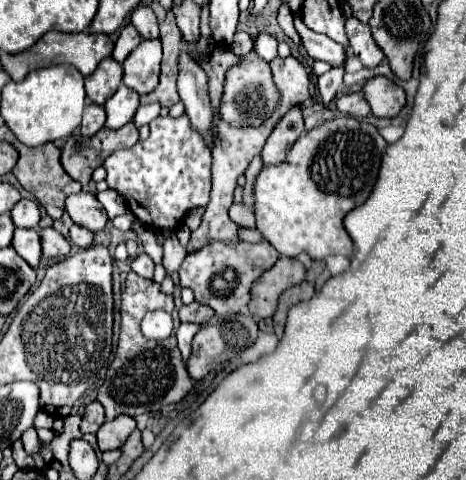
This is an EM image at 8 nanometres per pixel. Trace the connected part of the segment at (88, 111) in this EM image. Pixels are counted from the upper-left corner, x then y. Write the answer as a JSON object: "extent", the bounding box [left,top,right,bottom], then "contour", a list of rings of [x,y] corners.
{"extent":[80,103,106,137],"contour":[[[88,103],[84,107],[84,117],[82,117],[82,125],[80,125],[82,135],[92,137],[96,131],[100,131],[104,127],[104,121],[106,121],[104,107],[96,105],[96,103]]]}

